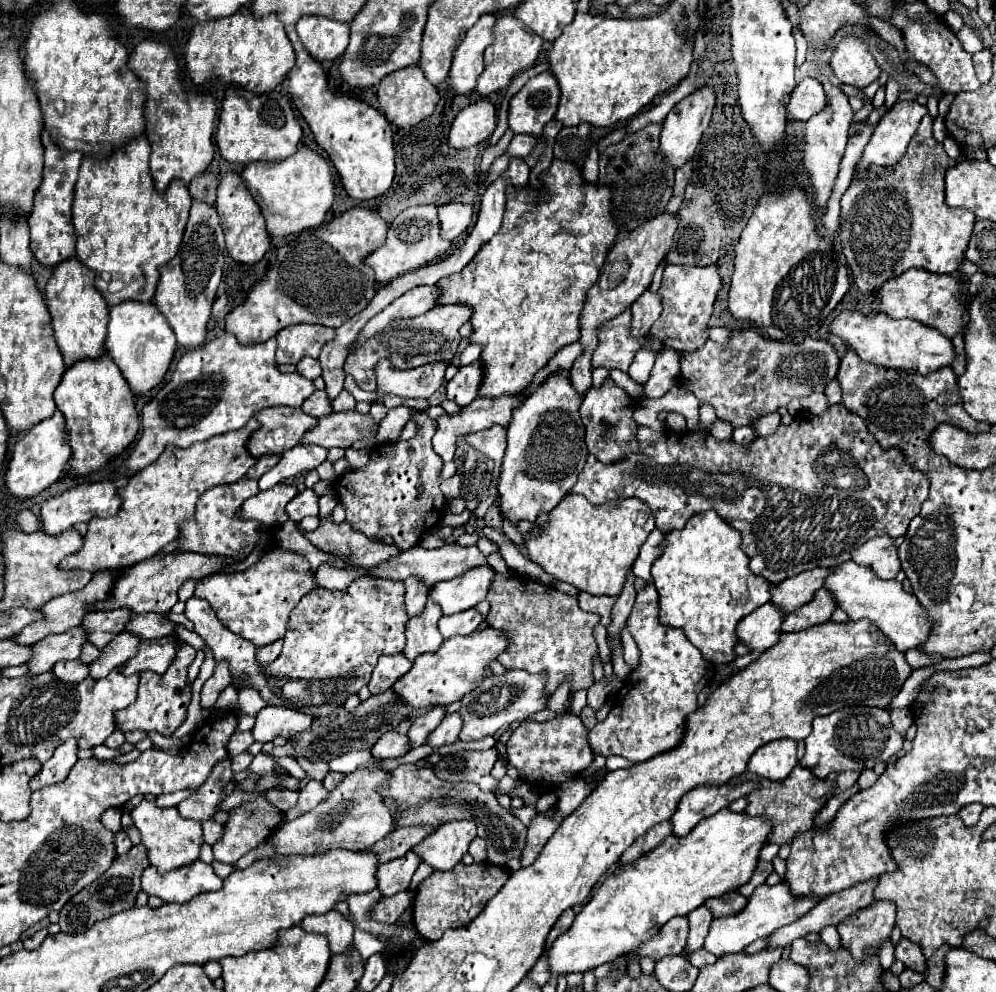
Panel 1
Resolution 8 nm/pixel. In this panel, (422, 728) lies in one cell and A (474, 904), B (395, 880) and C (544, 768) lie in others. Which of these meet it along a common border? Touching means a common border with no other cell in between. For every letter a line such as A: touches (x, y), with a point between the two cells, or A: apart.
A: apart
B: apart
C: apart

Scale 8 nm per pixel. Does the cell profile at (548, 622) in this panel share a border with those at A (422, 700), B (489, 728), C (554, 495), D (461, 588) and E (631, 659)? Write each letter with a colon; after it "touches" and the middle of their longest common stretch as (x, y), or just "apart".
A: touches (504, 639)
B: touches (534, 673)
C: apart
D: touches (491, 585)
E: apart

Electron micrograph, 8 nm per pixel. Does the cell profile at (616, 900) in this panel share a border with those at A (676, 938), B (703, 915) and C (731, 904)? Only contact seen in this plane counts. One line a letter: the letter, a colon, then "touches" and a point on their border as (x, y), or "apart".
A: touches (659, 929)
B: touches (695, 908)
C: touches (720, 896)

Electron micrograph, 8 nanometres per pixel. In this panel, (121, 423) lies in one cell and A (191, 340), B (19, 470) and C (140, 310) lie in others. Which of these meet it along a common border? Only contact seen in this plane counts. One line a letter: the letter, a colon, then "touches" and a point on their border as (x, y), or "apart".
A: apart
B: touches (66, 438)
C: touches (121, 373)

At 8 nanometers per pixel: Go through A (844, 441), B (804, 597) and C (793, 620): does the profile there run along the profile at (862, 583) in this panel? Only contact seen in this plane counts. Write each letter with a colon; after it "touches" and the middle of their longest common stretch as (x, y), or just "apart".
A: touches (842, 563)
B: touches (827, 577)
C: touches (832, 595)

